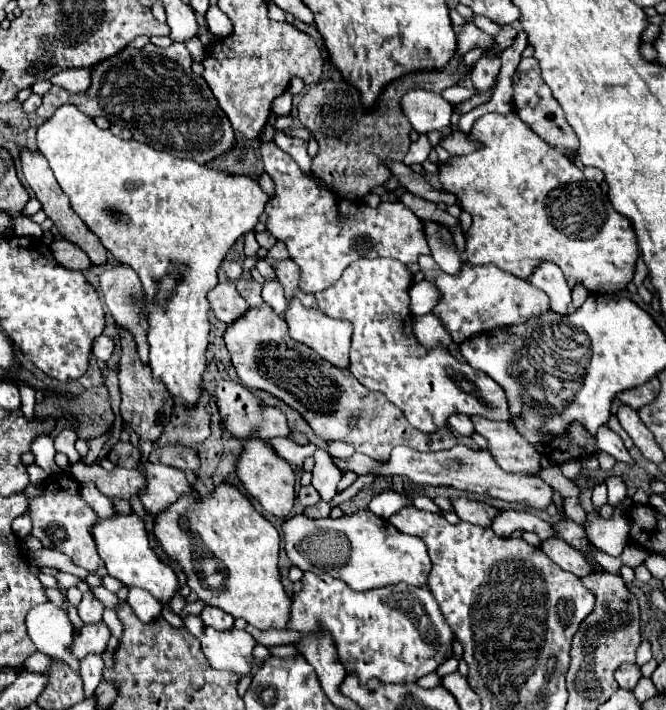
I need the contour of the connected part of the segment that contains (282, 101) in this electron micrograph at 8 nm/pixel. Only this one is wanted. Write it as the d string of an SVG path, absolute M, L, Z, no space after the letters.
M287 90L287 92L283 92L283 96L279 96L279 98L275 100L273 112L275 112L277 116L289 116L291 108L293 108L293 94Z

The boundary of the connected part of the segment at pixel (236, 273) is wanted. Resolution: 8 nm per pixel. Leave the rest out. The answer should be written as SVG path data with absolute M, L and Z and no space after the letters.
M225 260L225 262L221 264L221 268L225 270L225 274L227 274L229 280L239 280L241 274L243 274L241 264L237 264L237 262L227 262L227 260Z

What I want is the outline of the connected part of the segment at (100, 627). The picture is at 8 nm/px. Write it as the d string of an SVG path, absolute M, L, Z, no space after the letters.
M105 622L87 624L85 628L81 628L81 632L75 634L75 656L81 660L91 652L103 654L109 638L111 638L111 632Z

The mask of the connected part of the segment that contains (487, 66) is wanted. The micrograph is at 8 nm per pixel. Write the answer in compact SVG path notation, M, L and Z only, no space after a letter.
M481 56L481 58L477 60L477 64L473 66L473 70L471 70L473 88L475 88L479 94L485 94L487 90L491 90L493 84L495 84L495 78L497 78L497 74L499 74L499 68L501 68L501 60L499 60L499 58Z

